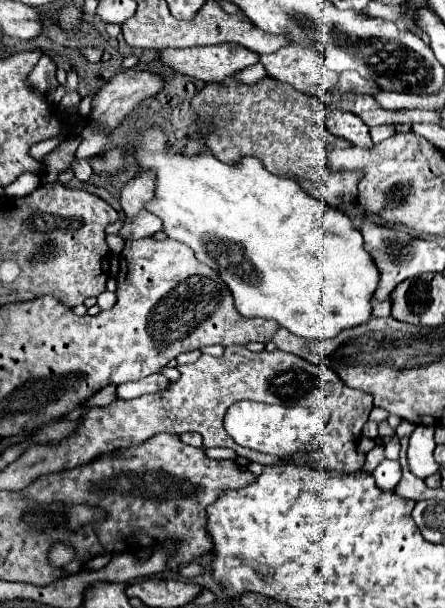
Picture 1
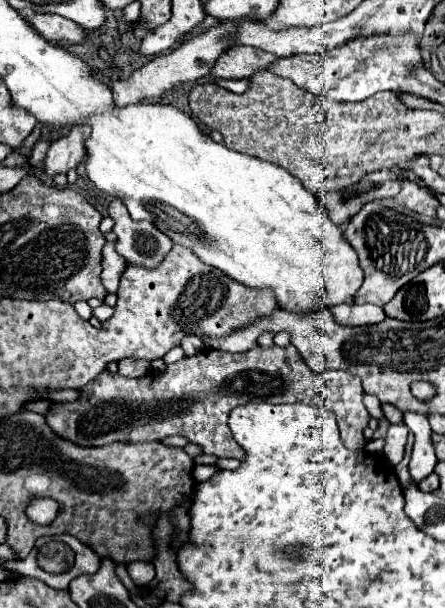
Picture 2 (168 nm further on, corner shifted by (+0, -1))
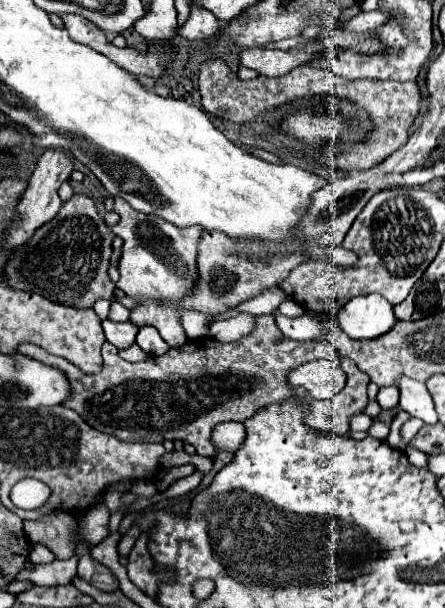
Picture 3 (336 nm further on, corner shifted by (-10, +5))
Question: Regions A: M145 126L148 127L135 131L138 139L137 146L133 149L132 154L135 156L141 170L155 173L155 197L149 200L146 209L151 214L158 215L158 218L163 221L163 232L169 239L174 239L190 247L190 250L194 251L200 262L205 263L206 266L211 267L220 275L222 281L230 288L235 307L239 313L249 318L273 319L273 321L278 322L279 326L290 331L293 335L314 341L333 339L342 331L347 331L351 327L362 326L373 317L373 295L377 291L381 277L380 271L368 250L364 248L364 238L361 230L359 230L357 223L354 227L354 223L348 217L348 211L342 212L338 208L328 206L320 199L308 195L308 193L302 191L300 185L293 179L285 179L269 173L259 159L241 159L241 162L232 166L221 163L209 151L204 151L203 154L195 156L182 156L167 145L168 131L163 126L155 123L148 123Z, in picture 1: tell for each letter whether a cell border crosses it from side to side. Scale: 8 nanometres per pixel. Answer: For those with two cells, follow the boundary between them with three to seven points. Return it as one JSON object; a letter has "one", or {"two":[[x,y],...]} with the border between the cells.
{"A":"one"}

